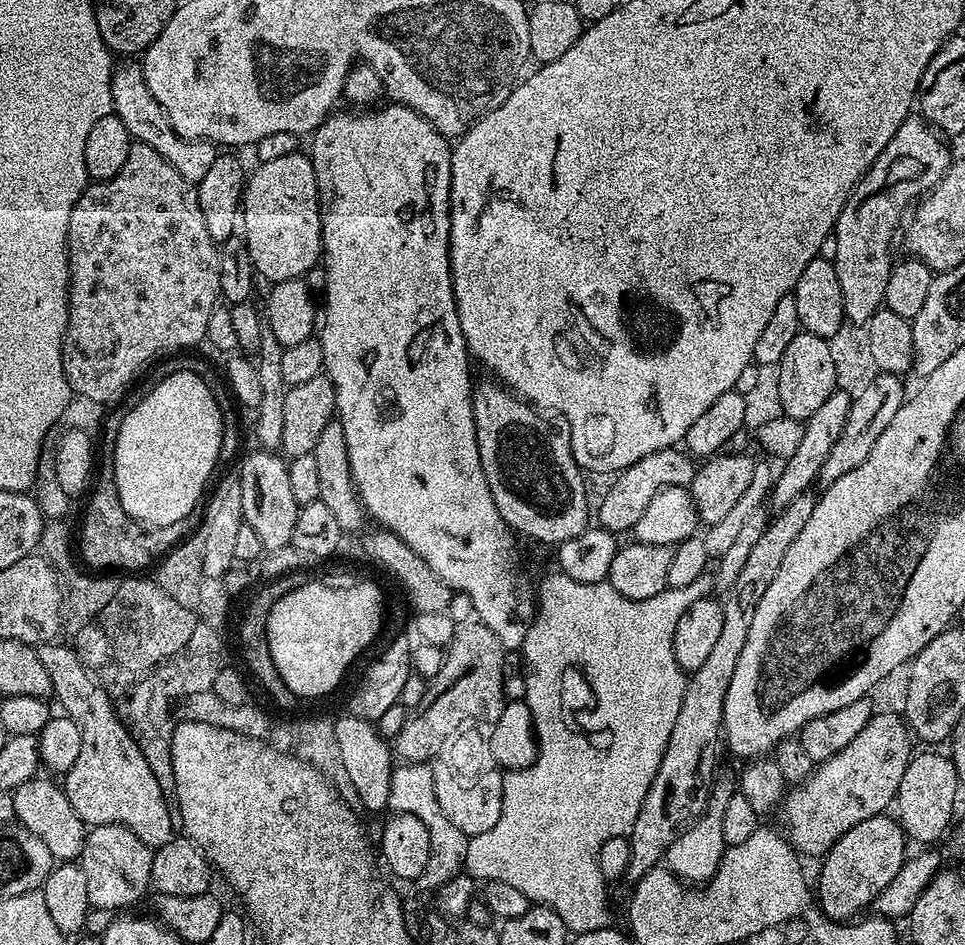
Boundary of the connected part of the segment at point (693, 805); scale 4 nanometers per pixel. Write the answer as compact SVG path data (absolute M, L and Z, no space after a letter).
M811 491L804 492L768 520L768 529L762 538L758 538L754 550L750 550L734 586L723 593L722 630L706 662L702 662L702 666L698 666L698 670L687 677L682 706L678 709L674 730L670 730L670 742L666 742L662 762L658 762L658 774L654 774L654 782L650 782L650 790L646 790L642 810L638 810L638 818L634 818L632 831L627 835L628 845L632 849L622 880L628 886L636 885L651 868L657 867L663 861L667 848L681 833L692 827L693 821L702 812L702 792L700 794L696 789L696 779L700 776L704 751L721 735L726 690L730 688L734 666L738 666L738 654L742 654L742 646L746 646L750 626L754 623L754 610L758 610L762 594L766 594L770 582L774 582L774 574L778 574L778 566L782 566L786 550L790 550L794 538L802 534L810 514L814 514L817 497L812 495Z

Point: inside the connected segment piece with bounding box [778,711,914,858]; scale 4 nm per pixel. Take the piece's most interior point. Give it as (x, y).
(861, 780)

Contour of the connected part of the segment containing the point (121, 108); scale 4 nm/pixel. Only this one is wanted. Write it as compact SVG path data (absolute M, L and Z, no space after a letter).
M139 63L115 65L112 73L112 111L126 126L129 136L133 141L154 146L186 182L198 185L202 182L202 177L210 170L210 165L214 163L214 158L218 155L217 145L206 140L187 140L179 136L170 122L170 118L158 106L154 94L150 94L150 86L146 86L144 69Z

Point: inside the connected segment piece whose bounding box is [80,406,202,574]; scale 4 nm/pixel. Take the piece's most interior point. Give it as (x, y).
(109, 538)

